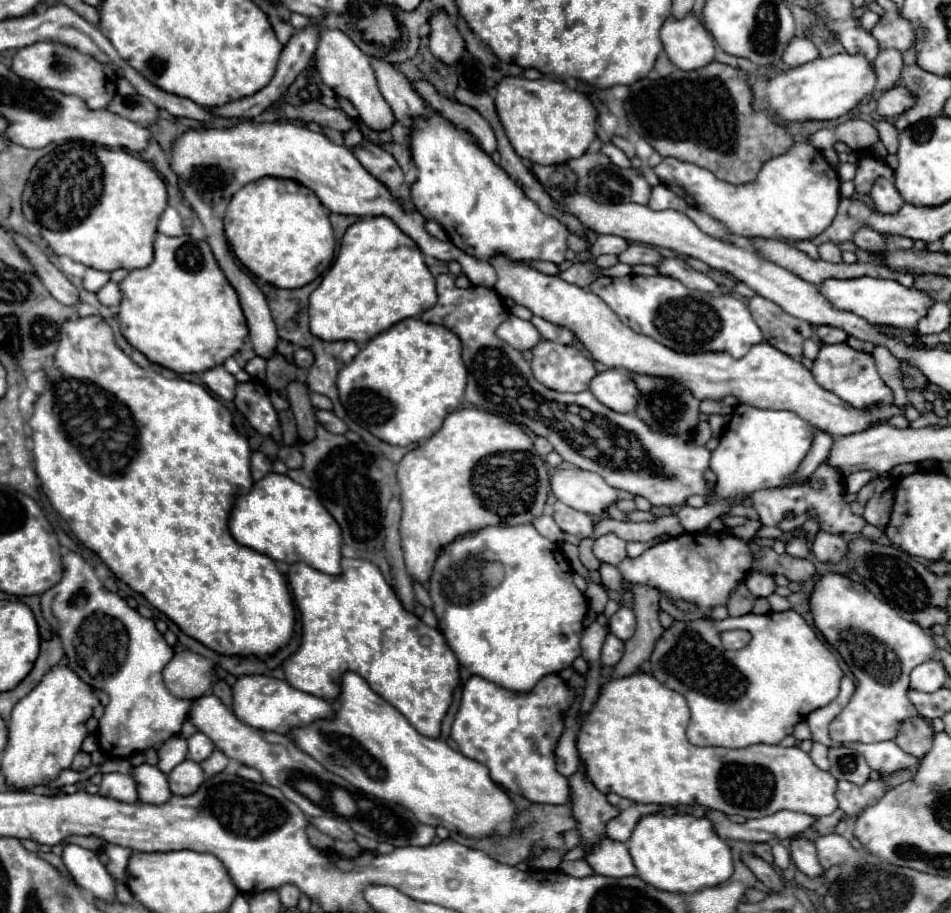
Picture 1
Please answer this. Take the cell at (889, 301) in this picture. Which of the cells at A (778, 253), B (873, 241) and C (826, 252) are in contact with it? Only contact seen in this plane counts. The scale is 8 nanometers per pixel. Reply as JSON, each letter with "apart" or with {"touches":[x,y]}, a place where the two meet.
{"A":{"touches":[870,277]},"B":"apart","C":"apart"}

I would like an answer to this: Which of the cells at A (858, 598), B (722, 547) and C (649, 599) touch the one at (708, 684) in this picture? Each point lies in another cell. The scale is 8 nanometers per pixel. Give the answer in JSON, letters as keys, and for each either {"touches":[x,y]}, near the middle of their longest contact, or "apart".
{"A":{"touches":[822,637]},"B":{"touches":[691,620]},"C":{"touches":[655,645]}}

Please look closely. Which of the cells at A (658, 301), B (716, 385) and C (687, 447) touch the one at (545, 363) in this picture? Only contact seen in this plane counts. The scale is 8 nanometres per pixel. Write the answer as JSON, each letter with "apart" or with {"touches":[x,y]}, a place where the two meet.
{"A":"apart","B":{"touches":[593,359]},"C":{"touches":[547,385]}}

